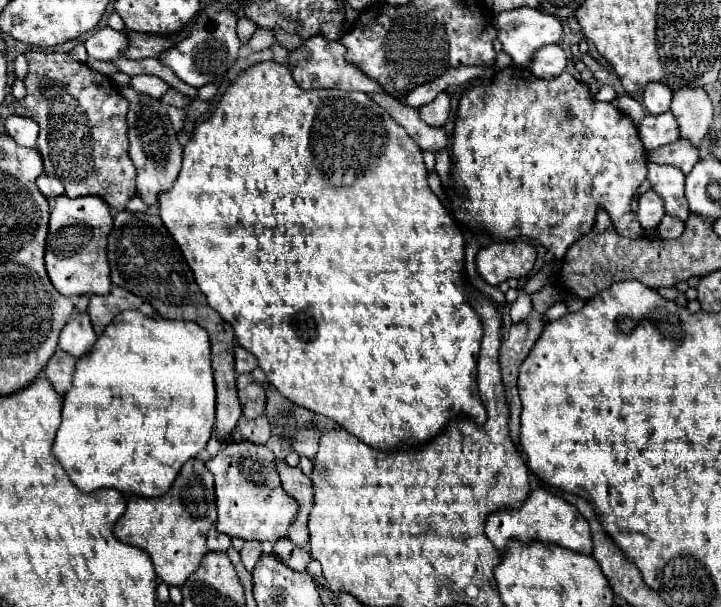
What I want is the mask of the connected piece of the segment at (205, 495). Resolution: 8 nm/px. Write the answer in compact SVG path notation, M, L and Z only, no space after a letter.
M193 459L181 467L177 479L165 495L155 499L133 495L127 501L127 511L115 523L113 535L127 545L143 549L151 557L159 579L171 587L183 585L201 563L207 553L205 537L207 531L215 527L215 521L217 507L213 495L213 475L205 469L203 461Z

